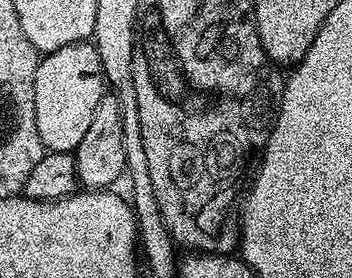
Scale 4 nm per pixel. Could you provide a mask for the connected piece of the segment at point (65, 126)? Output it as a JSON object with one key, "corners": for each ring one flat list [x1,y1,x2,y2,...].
{"corners":[[86,41,48,52,35,69,35,125,46,151,76,152,83,141,95,105,106,98,107,84,96,46]]}

